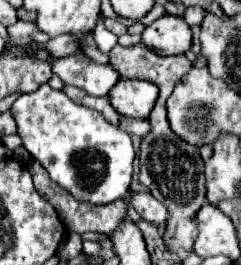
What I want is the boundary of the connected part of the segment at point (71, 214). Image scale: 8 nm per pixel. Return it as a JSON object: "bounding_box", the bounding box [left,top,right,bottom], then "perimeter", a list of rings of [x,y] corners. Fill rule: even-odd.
{"bounding_box":[30,164,128,234],"perimeter":[[[32,164],[30,172],[32,172],[36,192],[40,192],[40,196],[44,196],[56,208],[56,212],[60,214],[60,220],[64,222],[64,226],[70,232],[78,232],[78,234],[84,234],[84,232],[112,234],[116,228],[120,228],[120,222],[124,218],[128,218],[128,206],[124,204],[124,200],[116,200],[116,202],[112,202],[108,206],[94,206],[94,204],[86,204],[86,202],[76,202],[66,190],[62,190],[56,182],[52,182],[48,178],[48,172],[44,168],[36,168],[36,164]]]}

